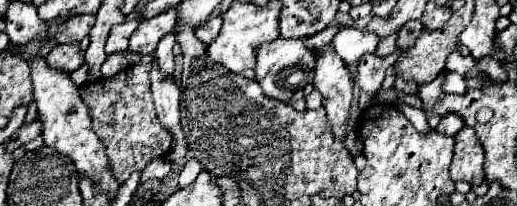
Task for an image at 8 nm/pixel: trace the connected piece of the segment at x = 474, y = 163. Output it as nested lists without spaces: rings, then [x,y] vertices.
[[[464,126],[454,138],[456,144],[454,144],[454,158],[450,164],[450,178],[454,182],[462,180],[472,186],[480,186],[484,180],[484,170],[482,170],[484,150],[474,130]]]

